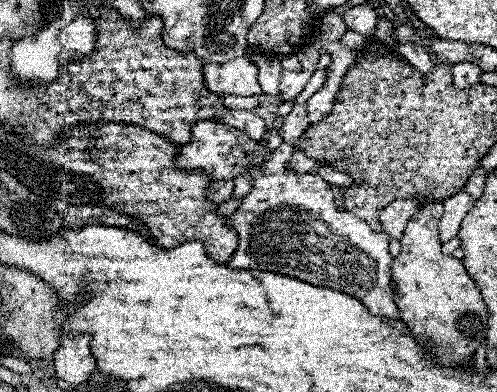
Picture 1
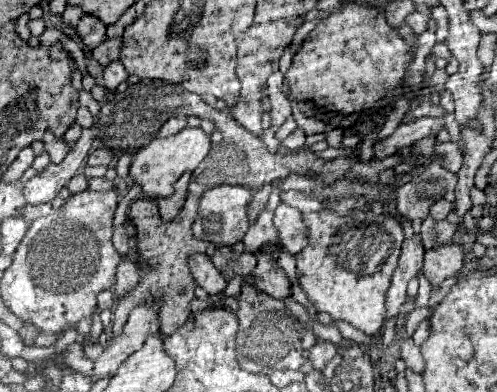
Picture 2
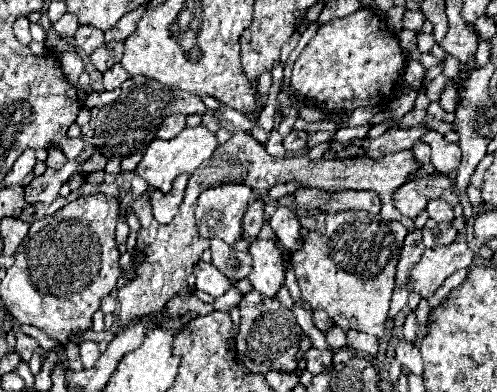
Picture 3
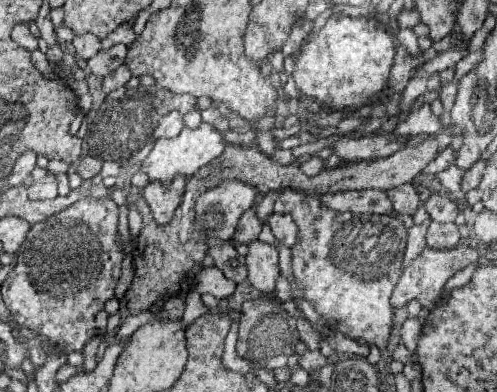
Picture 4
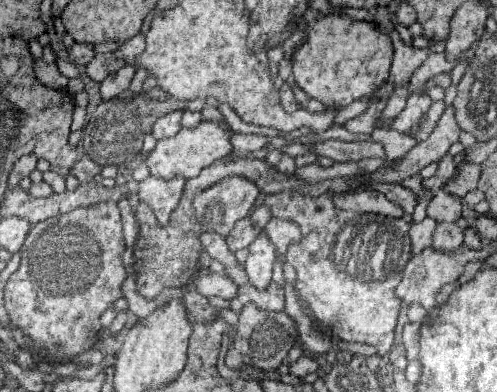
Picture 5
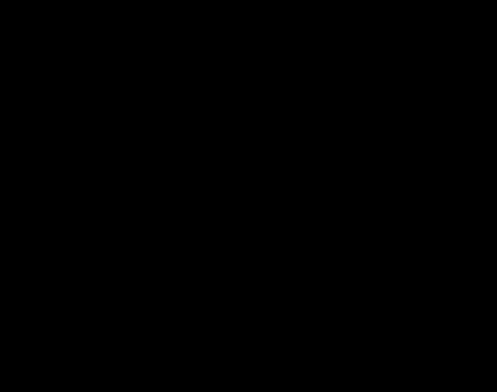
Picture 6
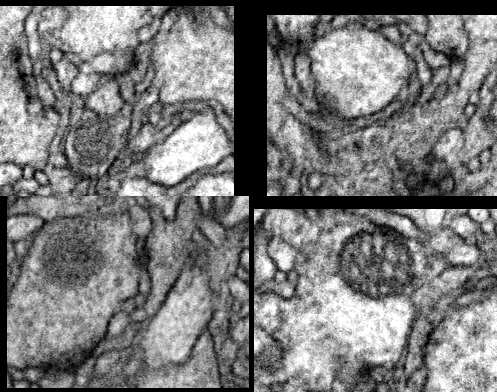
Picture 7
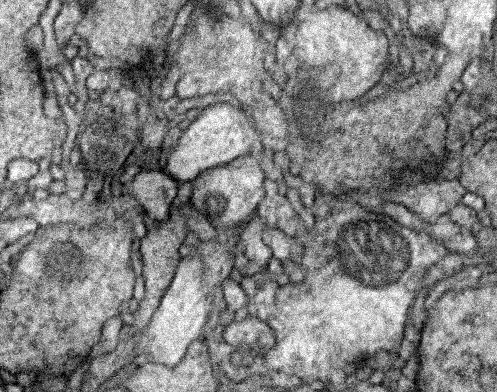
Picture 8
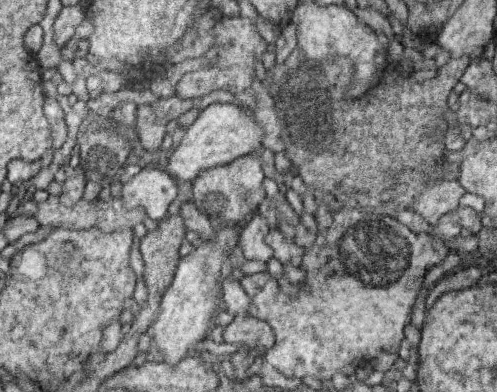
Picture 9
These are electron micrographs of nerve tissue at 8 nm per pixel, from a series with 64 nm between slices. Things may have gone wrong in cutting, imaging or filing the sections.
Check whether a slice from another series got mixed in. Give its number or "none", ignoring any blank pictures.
1

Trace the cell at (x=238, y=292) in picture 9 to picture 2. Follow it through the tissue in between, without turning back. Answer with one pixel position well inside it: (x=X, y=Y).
(x=207, y=277)

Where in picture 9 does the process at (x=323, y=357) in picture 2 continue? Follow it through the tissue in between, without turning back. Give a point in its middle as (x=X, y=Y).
(x=274, y=378)

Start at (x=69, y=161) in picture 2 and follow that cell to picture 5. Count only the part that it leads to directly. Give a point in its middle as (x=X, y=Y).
(x=39, y=190)

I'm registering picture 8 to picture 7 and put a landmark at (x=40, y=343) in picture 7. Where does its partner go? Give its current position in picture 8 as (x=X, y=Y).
(x=34, y=347)

